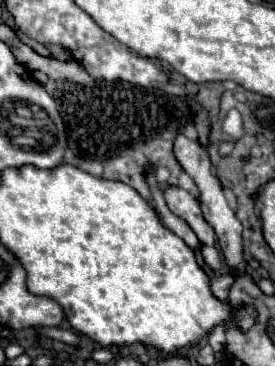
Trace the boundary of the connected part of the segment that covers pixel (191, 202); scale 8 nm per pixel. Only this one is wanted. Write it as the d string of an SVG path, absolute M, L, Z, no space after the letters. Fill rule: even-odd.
M169 185L169 187L165 187L165 201L175 215L179 215L181 219L185 219L191 225L191 229L197 233L197 237L203 245L215 245L215 231L203 219L201 203L195 195L181 189L179 185Z

